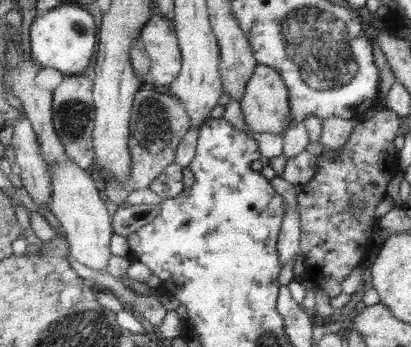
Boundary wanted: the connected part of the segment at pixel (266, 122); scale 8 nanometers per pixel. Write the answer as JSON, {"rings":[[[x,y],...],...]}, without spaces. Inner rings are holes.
{"rings":[[[259,63],[255,75],[248,83],[246,95],[240,100],[240,106],[247,130],[251,129],[255,133],[283,133],[285,127],[289,125],[292,104],[289,87],[280,71],[277,71],[277,68],[265,65],[265,63]]]}

